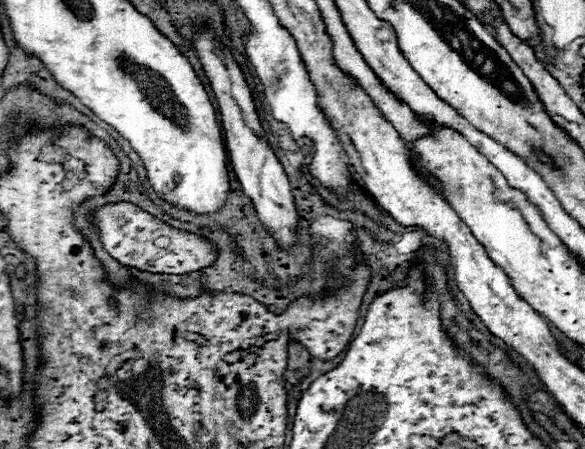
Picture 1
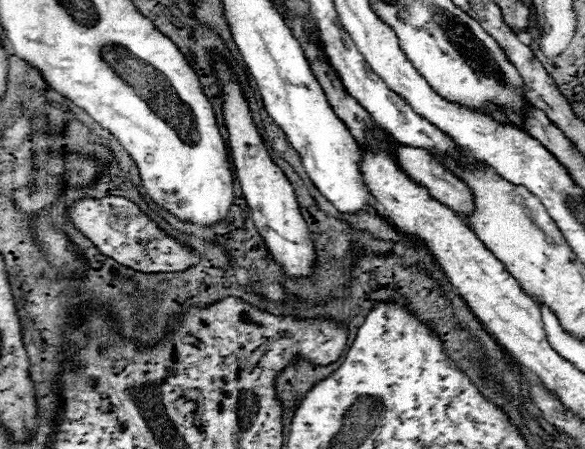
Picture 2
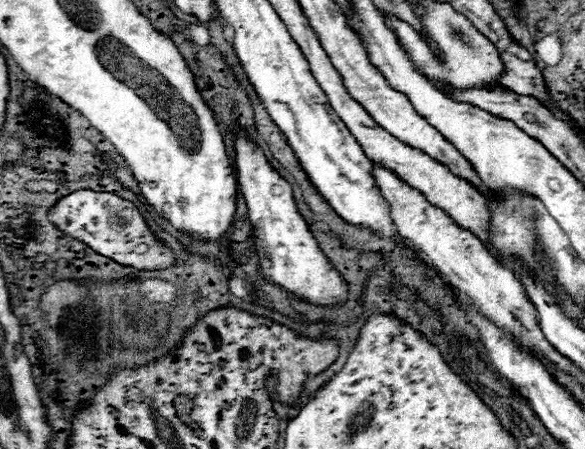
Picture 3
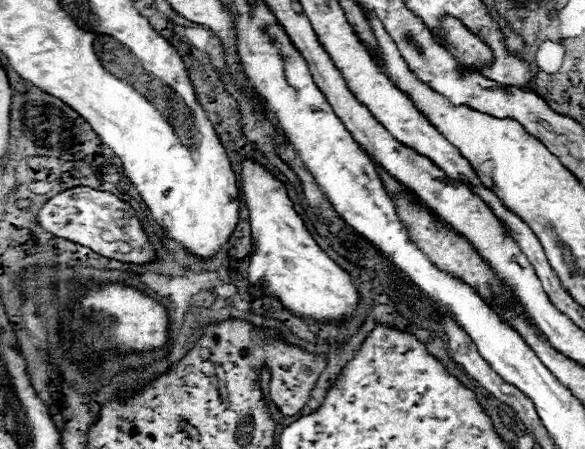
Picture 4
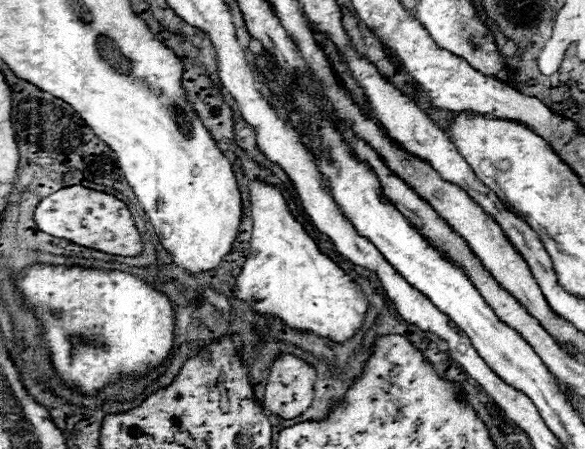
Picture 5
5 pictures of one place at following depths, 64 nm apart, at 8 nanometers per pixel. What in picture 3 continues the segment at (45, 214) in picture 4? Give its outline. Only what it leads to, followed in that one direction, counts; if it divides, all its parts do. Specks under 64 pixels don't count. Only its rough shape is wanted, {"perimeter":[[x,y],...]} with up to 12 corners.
{"perimeter":[[66,194],[46,218],[138,270],[176,262],[116,194]]}

